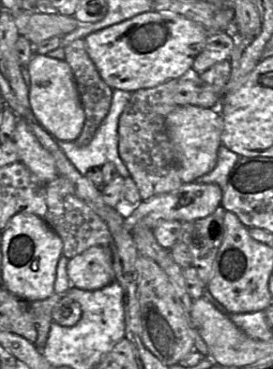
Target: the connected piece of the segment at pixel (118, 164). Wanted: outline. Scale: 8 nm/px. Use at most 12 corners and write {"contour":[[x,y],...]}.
{"contour":[[113,89],[109,112],[87,146],[56,140],[82,175],[112,163],[118,152],[119,119],[132,92]]}

